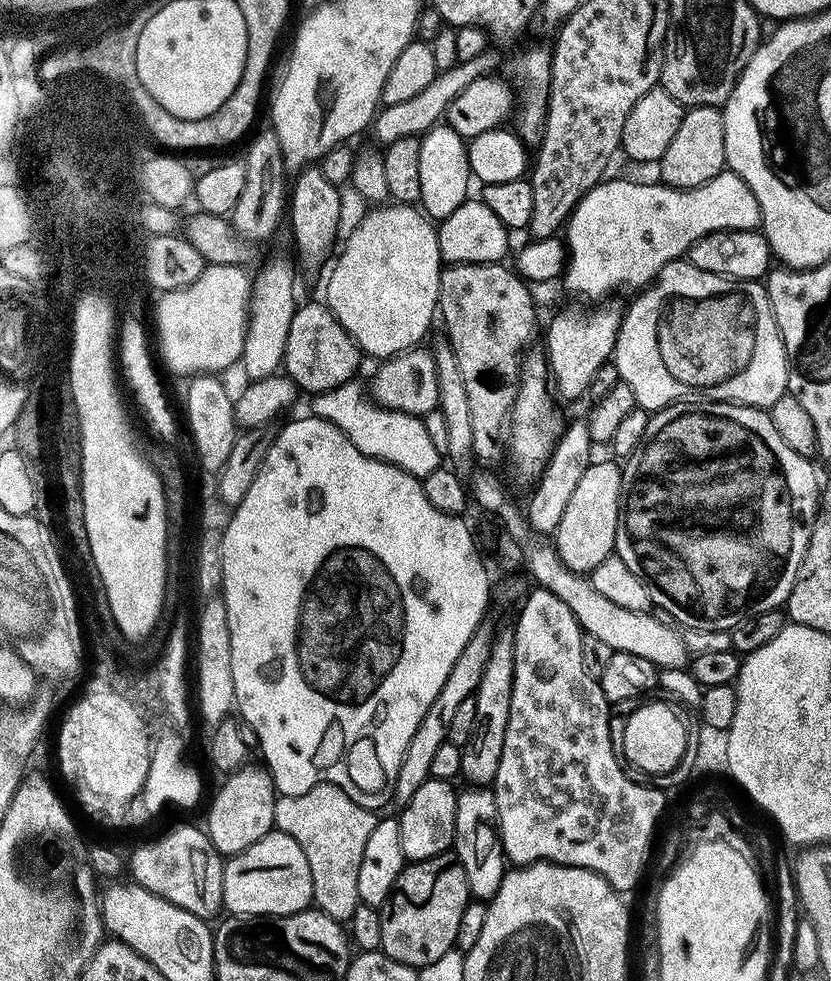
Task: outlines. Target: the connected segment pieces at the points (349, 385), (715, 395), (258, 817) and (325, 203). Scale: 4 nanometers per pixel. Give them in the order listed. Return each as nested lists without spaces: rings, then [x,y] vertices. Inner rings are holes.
[[[350,379],[334,390],[315,393],[311,397],[311,415],[319,416],[321,420],[328,420],[334,426],[338,426],[338,430],[342,430],[342,434],[346,434],[346,438],[350,438],[350,442],[354,442],[354,446],[362,450],[362,454],[398,466],[412,476],[423,478],[430,474],[430,470],[441,467],[441,449],[438,444],[436,449],[436,444],[424,425],[427,423],[421,417],[383,408],[370,398],[365,385],[363,388],[356,383],[355,379]]]
[[[681,258],[665,264],[649,284],[652,285],[629,306],[628,312],[626,308],[623,313],[614,353],[620,379],[630,386],[630,390],[634,390],[639,407],[651,414],[667,404],[703,398],[768,410],[788,392],[788,355],[768,301],[767,287],[763,283],[718,276]],[[746,362],[750,366],[736,376],[734,382],[720,388],[722,370],[736,370],[736,364]]]
[[[245,766],[237,768],[216,792],[212,809],[208,812],[206,831],[210,842],[225,858],[236,856],[242,850],[254,846],[266,833],[273,831],[276,819],[274,806],[278,795],[271,775],[263,767]]]
[[[308,165],[295,173],[290,184],[290,201],[286,206],[286,224],[292,227],[292,240],[296,243],[295,255],[308,268],[316,268],[332,246],[340,228],[341,189],[332,185],[319,166]]]

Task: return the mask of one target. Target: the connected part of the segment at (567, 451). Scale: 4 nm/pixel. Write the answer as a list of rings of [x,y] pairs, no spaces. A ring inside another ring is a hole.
[[[580,418],[573,424],[571,421],[565,427],[563,435],[560,436],[560,441],[556,444],[552,457],[548,460],[547,467],[544,468],[543,475],[531,489],[531,491],[533,490],[532,497],[528,500],[528,506],[526,505],[526,513],[533,533],[555,533],[558,522],[562,522],[562,514],[566,510],[566,505],[570,503],[570,498],[574,494],[574,486],[578,486],[582,474],[586,474],[586,470],[594,462],[592,451],[594,451],[594,445],[587,419]]]

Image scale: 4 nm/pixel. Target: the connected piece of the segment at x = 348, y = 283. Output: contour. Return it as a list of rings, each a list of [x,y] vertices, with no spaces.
[[[385,203],[373,207],[356,224],[348,236],[332,273],[324,288],[323,303],[338,318],[365,357],[397,356],[408,348],[415,348],[438,316],[440,302],[440,274],[442,261],[433,221],[419,207],[410,204]]]

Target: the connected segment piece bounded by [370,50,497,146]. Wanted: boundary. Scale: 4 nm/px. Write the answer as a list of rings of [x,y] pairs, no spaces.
[[[489,50],[478,54],[478,58],[470,58],[470,62],[459,62],[452,69],[442,69],[437,71],[434,82],[428,83],[415,98],[410,98],[406,102],[383,105],[377,111],[371,125],[371,131],[376,131],[376,136],[381,140],[381,145],[386,146],[398,138],[407,136],[417,136],[429,132],[437,124],[445,119],[450,102],[470,86],[470,82],[478,82],[478,78],[491,76],[497,71],[495,51]]]

